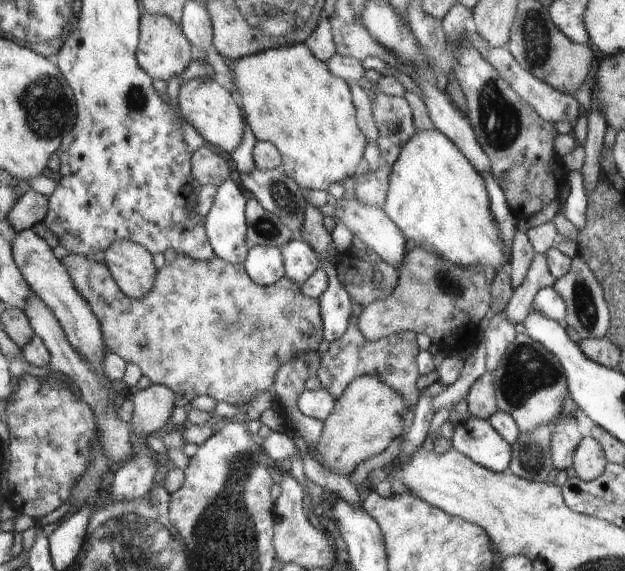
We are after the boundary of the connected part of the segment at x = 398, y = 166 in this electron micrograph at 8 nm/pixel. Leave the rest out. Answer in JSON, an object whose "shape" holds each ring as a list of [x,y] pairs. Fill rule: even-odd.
{"shape":[[[436,128],[416,131],[400,151],[390,174],[382,209],[395,221],[407,240],[414,240],[416,245],[438,254],[444,260],[450,260],[460,268],[484,269],[490,264],[496,269],[507,264],[509,256],[504,252],[504,246],[498,238],[498,228],[490,216],[490,200],[484,179],[455,141]]]}

